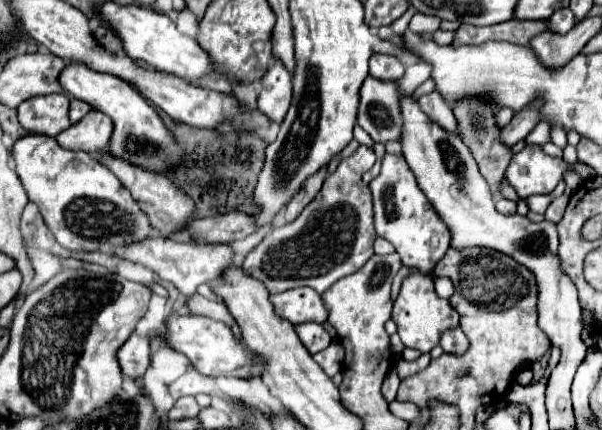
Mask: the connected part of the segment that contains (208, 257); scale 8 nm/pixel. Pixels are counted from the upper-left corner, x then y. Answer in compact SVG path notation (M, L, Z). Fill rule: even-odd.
M146 237L138 243L128 243L126 247L122 247L122 257L152 269L162 279L174 283L178 291L186 297L192 297L198 285L214 281L226 267L234 265L232 249L228 245L204 245L204 243L188 243L188 241L176 241L164 237Z

